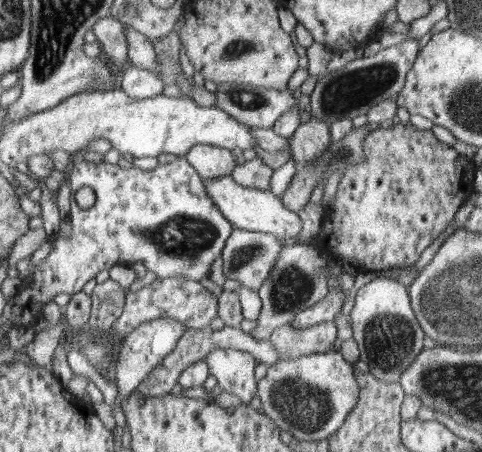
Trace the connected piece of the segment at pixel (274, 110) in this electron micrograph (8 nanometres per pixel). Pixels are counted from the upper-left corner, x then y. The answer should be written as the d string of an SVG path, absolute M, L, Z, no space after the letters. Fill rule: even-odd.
M220 82L216 84L216 107L239 122L268 129L276 120L298 104L290 90L266 89L252 84Z

